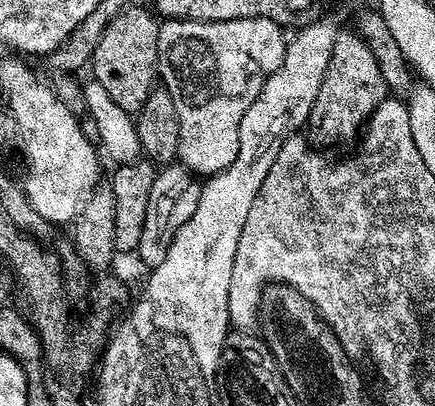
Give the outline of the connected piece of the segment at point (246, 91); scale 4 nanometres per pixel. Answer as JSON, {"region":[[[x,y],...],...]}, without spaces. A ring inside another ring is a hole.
{"region":[[[262,18],[228,22],[166,19],[159,24],[157,72],[175,107],[179,123],[177,160],[185,169],[205,179],[224,171],[236,159],[240,119],[286,54],[287,38],[282,34],[282,26]],[[222,41],[230,41],[230,49]]]}

